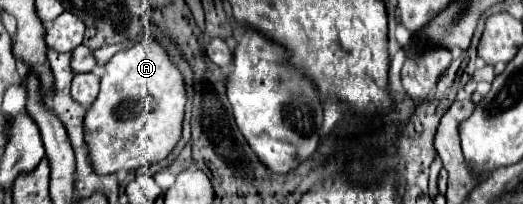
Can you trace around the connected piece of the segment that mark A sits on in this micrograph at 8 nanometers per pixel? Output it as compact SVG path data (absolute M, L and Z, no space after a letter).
M145 29L139 43L123 51L117 51L109 59L109 63L105 65L105 75L101 77L99 97L87 111L87 119L85 119L87 145L91 145L91 163L95 163L95 171L99 171L99 175L117 173L123 169L133 171L167 159L181 139L185 103L187 103L187 89L185 89L183 73L173 63L165 47L155 39L151 29Z

